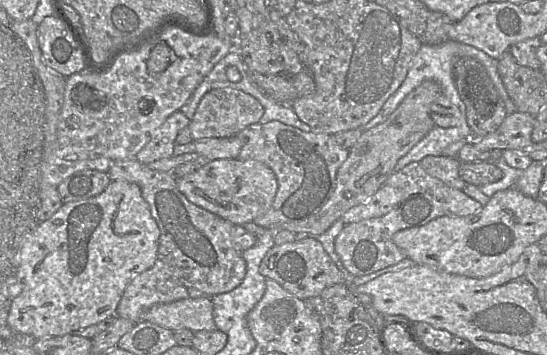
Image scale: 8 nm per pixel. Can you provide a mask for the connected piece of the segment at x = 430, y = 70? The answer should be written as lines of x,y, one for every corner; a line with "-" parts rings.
448,40
437,45
423,44
417,52
417,54
412,59
407,71
407,75
400,87
386,100
386,102
374,118
372,118
363,127
358,128
362,128
363,131
366,131
384,122
389,117
389,115
398,107
398,105
403,101
403,99
425,80
433,80
437,82
442,89
442,95
445,95
447,98
449,98
449,100
459,108
461,113
466,113
466,106
463,103
457,91
453,72
455,64
459,59
463,57
470,57
476,59
485,67
496,90
498,91
499,96
501,97
501,99
507,107
508,114
516,112
512,100
507,94
503,82
500,78
498,72
498,60
490,57
485,52
473,46
453,40

